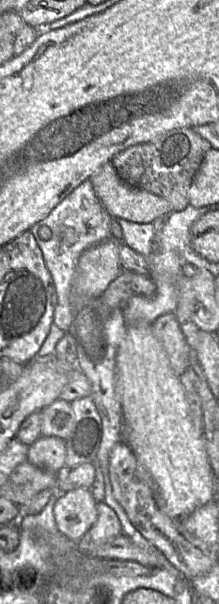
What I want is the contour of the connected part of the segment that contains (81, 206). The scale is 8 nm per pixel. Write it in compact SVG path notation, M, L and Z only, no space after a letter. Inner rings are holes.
M87 179L68 194L45 219L30 228L53 279L58 303L69 304L71 281L80 255L89 247L111 239L110 225L113 219L96 196L92 182ZM43 226L49 227L52 232L48 240L39 235Z

